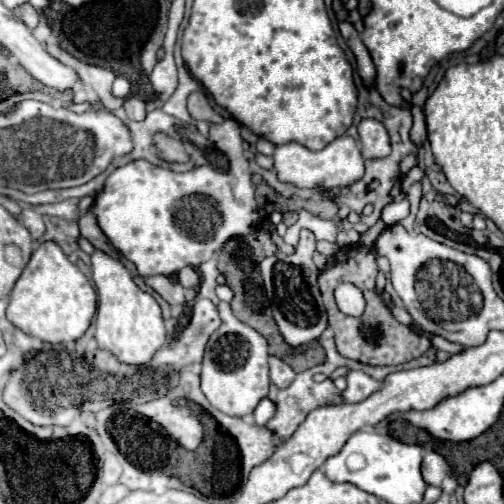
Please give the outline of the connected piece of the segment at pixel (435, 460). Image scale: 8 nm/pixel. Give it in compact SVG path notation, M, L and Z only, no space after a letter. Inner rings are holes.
M430 450L426 456L424 456L424 462L422 462L422 474L424 474L424 480L432 486L440 486L444 476L450 472L446 460L442 454Z

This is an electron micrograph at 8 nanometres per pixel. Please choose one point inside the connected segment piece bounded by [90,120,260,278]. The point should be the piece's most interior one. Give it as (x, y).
(150, 214)

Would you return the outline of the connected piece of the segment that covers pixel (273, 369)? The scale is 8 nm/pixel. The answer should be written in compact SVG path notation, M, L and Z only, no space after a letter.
M270 356L270 378L272 378L272 382L278 386L278 388L286 388L286 386L290 386L292 384L292 380L294 380L294 370L284 362L284 360L280 360L280 358L276 358L276 356Z

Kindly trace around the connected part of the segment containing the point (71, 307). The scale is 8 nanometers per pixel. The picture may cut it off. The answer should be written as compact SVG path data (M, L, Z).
M42 242L14 284L6 316L26 334L36 336L44 342L62 344L82 338L92 322L94 312L96 290L88 278L78 270L76 264L68 260L56 242Z

